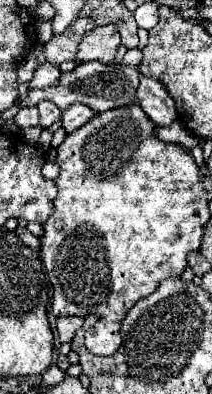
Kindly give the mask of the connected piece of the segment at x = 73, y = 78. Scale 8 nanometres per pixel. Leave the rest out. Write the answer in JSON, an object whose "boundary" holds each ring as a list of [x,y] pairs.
{"boundary":[[[98,61],[92,63],[80,63],[76,65],[76,69],[62,73],[58,83],[52,87],[44,87],[44,89],[30,89],[26,101],[16,101],[18,107],[36,107],[40,101],[50,99],[52,103],[56,103],[62,111],[68,109],[72,103],[82,103],[88,105],[92,111],[102,113],[114,107],[122,107],[128,103],[136,101],[136,87],[138,87],[138,69],[134,67],[122,67],[122,65],[104,65]]]}

